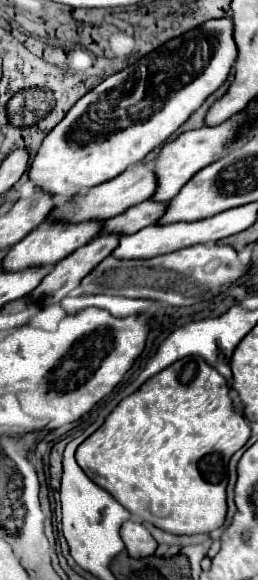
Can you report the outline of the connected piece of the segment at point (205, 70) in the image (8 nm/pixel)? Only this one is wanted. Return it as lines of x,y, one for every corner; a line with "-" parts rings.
230,17
210,19
192,31
170,39
162,47
144,55
140,61
104,79
66,113
66,117
46,135
40,151
32,157
28,171
30,181
52,193
55,203
60,204
90,187
96,187
98,183
118,177
126,171
126,167
142,161
154,147
166,143
166,139
180,129
196,109
202,107
202,103
228,79
234,59
238,59
238,47
234,43
234,23

